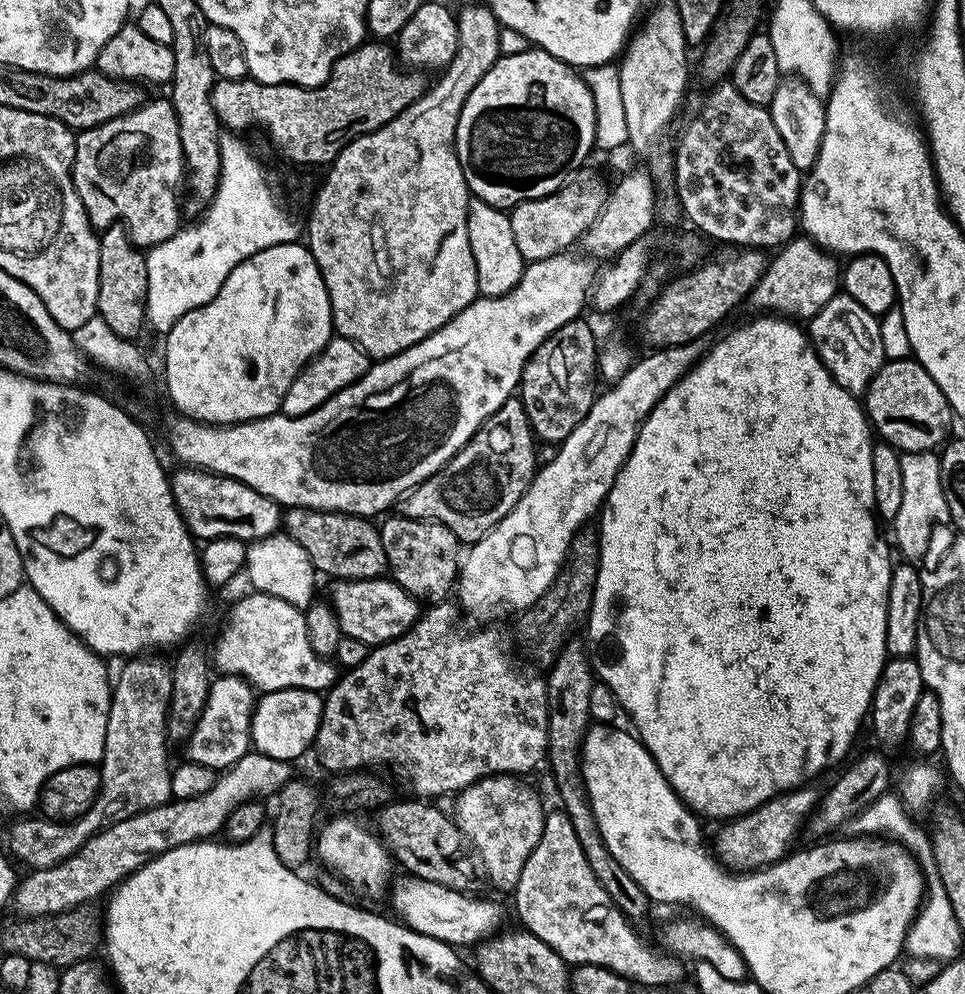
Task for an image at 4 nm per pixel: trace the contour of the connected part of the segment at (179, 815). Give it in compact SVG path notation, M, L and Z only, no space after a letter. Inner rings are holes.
M250 750L231 768L222 772L206 794L194 799L173 799L162 806L152 807L114 823L101 832L95 832L70 858L52 868L29 871L29 876L17 883L10 901L11 907L16 907L15 915L20 918L52 916L56 912L96 902L92 900L98 899L100 895L103 897L154 855L173 849L174 846L215 837L238 805L262 798L260 796L264 794L279 793L293 777L291 768L289 761L270 758Z

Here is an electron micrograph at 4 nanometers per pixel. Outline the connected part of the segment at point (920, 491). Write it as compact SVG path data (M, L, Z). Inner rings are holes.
M935 451L906 452L901 455L900 461L902 462L902 507L890 522L890 528L896 535L895 551L897 553L900 551L905 561L920 562L932 544L932 531L935 530L936 524L949 519L948 503L940 477L940 457Z

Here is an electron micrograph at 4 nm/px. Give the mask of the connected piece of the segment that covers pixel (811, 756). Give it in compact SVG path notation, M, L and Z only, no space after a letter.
M760 314L757 317L757 320L748 320L745 324L730 329L709 352L707 349L700 359L680 377L679 382L657 402L654 410L650 410L650 414L640 424L634 446L630 450L626 462L618 470L618 474L614 478L614 486L609 490L608 497L604 500L602 511L598 516L598 521L600 520L600 526L598 525L600 569L596 575L596 585L592 587L592 608L588 612L586 621L586 629L588 628L586 651L593 673L598 677L599 683L609 689L617 705L623 711L624 708L628 711L635 735L654 758L654 762L660 767L672 789L679 794L680 799L693 812L701 817L713 816L716 822L727 822L734 816L740 816L744 812L757 808L762 802L780 795L781 792L791 792L793 788L799 788L805 782L812 782L819 772L824 772L831 764L838 763L847 754L856 735L859 734L860 723L863 720L865 723L866 717L869 715L876 683L889 659L886 646L886 606L888 605L888 591L890 590L894 559L892 560L893 553L890 551L889 541L887 544L880 537L879 530L876 529L878 517L874 502L873 429L868 423L868 417L864 415L861 401L850 395L842 386L838 386L838 382L832 380L832 375L826 370L826 366L812 348L812 341L808 339L807 331L801 325L800 328L796 325L799 323L788 318L781 318L776 314Z

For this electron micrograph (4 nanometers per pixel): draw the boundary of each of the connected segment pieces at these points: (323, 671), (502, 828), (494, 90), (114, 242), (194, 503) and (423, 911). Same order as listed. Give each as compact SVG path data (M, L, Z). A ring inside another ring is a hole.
M252 590L249 593L249 596L242 597L229 610L228 617L216 636L216 645L210 648L210 660L215 671L226 676L240 676L261 693L287 688L305 688L311 692L323 693L331 688L338 679L337 665L331 659L317 654L314 646L310 646L304 612L290 606L290 602L274 598L265 592Z
M484 776L474 782L469 788L463 788L455 797L456 812L454 821L464 834L465 841L470 845L479 867L488 871L488 880L500 892L511 893L522 874L522 866L526 866L526 858L538 846L538 838L542 838L546 808L540 805L540 800L523 784L523 779L516 776Z
M539 50L501 56L482 82L470 90L456 131L456 153L469 193L477 200L486 201L491 208L505 210L558 190L574 170L585 167L584 159L594 152L595 142L594 94L590 94L587 79L550 53Z
M111 224L99 233L100 238L100 281L98 282L98 302L96 310L114 334L125 338L136 338L140 327L145 327L148 311L148 257L128 236L123 224Z
M187 466L177 467L177 472L174 471L170 476L170 483L172 485L172 497L174 498L174 502L176 503L176 509L180 511L180 516L184 519L184 525L188 527L188 531L192 533L193 537L197 541L207 542L209 540L217 540L218 538L222 538L223 536L233 536L234 538L238 538L239 540L245 542L251 542L253 540L261 540L262 538L266 538L267 536L275 536L277 533L281 531L282 528L282 508L281 505L277 504L276 501L271 500L270 498L266 498L262 494L258 494L258 490L254 490L250 486L246 486L242 482L238 482L234 478L230 478L229 476L218 476L215 472L205 472L198 468L190 468Z
M411 874L403 878L405 880L400 880L397 884L395 881L391 885L392 908L407 927L421 932L423 936L443 940L444 943L453 946L475 946L481 940L487 940L501 931L500 908L494 901L479 900L478 897L472 896L476 894L455 892L454 889L442 886L438 882L426 882Z

